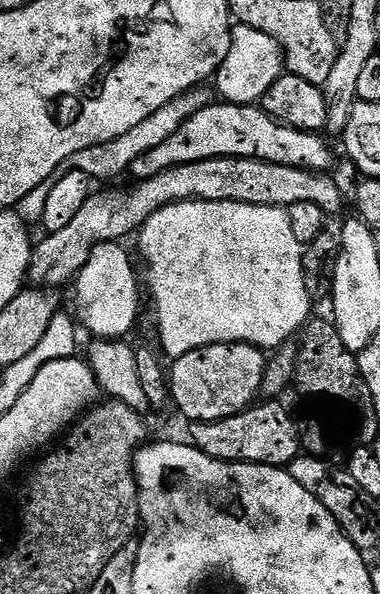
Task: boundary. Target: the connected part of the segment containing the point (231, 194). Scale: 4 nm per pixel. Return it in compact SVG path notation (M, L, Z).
M215 158L199 160L197 163L183 164L179 167L167 168L150 179L138 181L133 191L105 190L102 194L93 192L89 195L83 208L72 217L71 224L54 234L46 233L41 243L39 241L32 247L30 256L28 281L37 288L57 288L74 281L77 275L91 260L91 252L100 242L117 242L125 240L129 233L140 231L141 227L155 212L176 202L242 202L252 206L279 206L288 208L295 204L319 204L326 216L333 216L340 212L343 201L335 180L328 173L315 170L304 170L297 167L284 167L283 164L264 162L255 158Z

